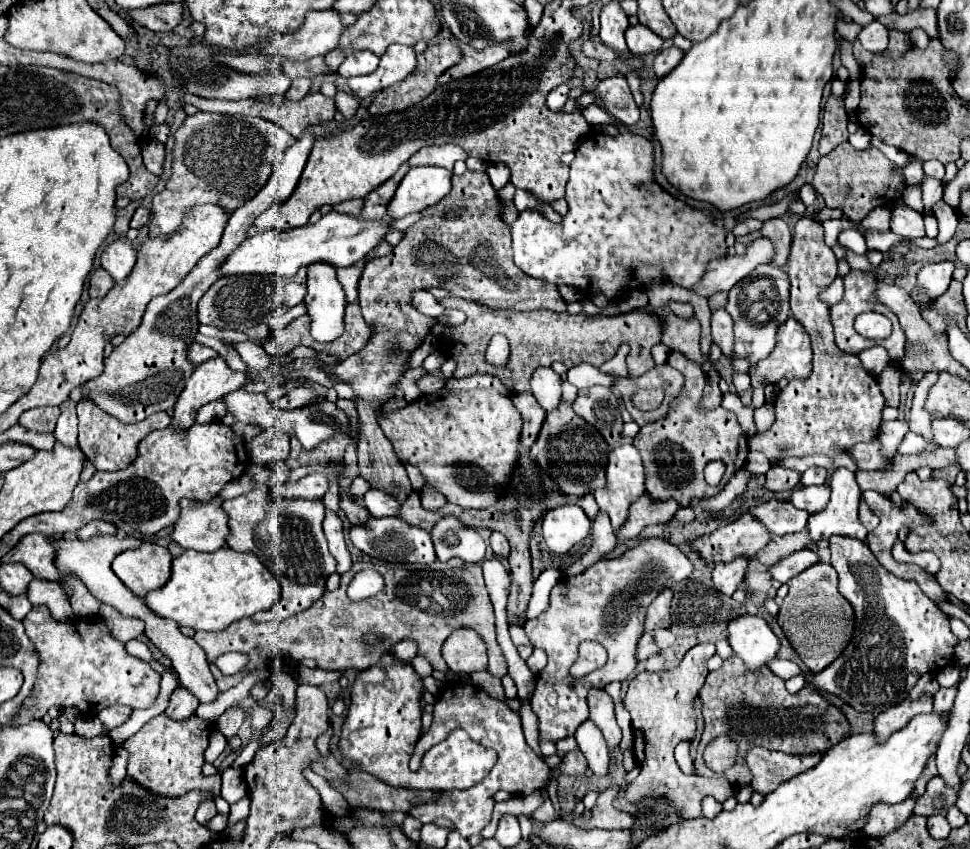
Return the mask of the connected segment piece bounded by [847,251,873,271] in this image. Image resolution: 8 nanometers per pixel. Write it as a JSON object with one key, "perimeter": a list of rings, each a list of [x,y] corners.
{"perimeter":[[[849,251],[847,253],[849,257],[847,257],[847,263],[851,265],[851,269],[873,269],[871,265],[869,265],[869,261],[867,261],[867,257],[863,257],[863,255],[855,255],[853,251]]]}

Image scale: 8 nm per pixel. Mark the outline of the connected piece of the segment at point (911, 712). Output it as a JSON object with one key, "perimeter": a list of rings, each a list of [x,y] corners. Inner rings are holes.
{"perimeter":[[[925,695],[919,701],[905,699],[903,703],[887,709],[885,713],[879,713],[873,719],[873,735],[875,735],[875,741],[877,743],[885,743],[891,733],[903,729],[915,715],[931,713],[931,709],[933,709],[933,701],[931,701],[929,695]]]}

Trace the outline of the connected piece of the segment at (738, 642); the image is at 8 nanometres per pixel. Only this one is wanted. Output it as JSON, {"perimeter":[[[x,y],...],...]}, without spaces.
{"perimeter":[[[741,615],[729,623],[729,643],[749,669],[767,665],[779,651],[779,639],[759,615]]]}

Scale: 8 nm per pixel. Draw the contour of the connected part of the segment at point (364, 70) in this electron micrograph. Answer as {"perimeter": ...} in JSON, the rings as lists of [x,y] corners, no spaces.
{"perimeter":[[[357,49],[351,55],[347,55],[347,59],[341,63],[341,67],[337,69],[337,73],[341,77],[355,77],[355,75],[369,75],[377,69],[379,65],[379,57],[373,51],[367,49]]]}

